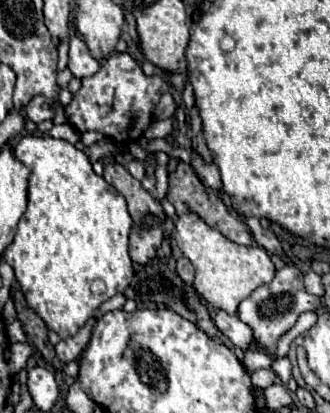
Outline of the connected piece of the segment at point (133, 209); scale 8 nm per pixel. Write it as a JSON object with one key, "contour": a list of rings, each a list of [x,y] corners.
{"contour":[[[108,163],[108,165],[104,167],[104,179],[106,179],[108,183],[112,183],[112,187],[114,187],[120,195],[124,195],[126,201],[128,201],[128,213],[130,213],[130,217],[132,217],[132,221],[134,221],[134,227],[132,227],[132,231],[130,231],[130,257],[132,257],[134,263],[144,265],[144,263],[148,263],[148,261],[156,255],[158,247],[162,245],[162,239],[164,239],[164,217],[166,217],[166,215],[164,215],[164,209],[162,209],[162,205],[140,185],[140,181],[134,179],[134,177],[126,171],[126,167],[122,167],[122,165],[118,165],[118,163]]]}

